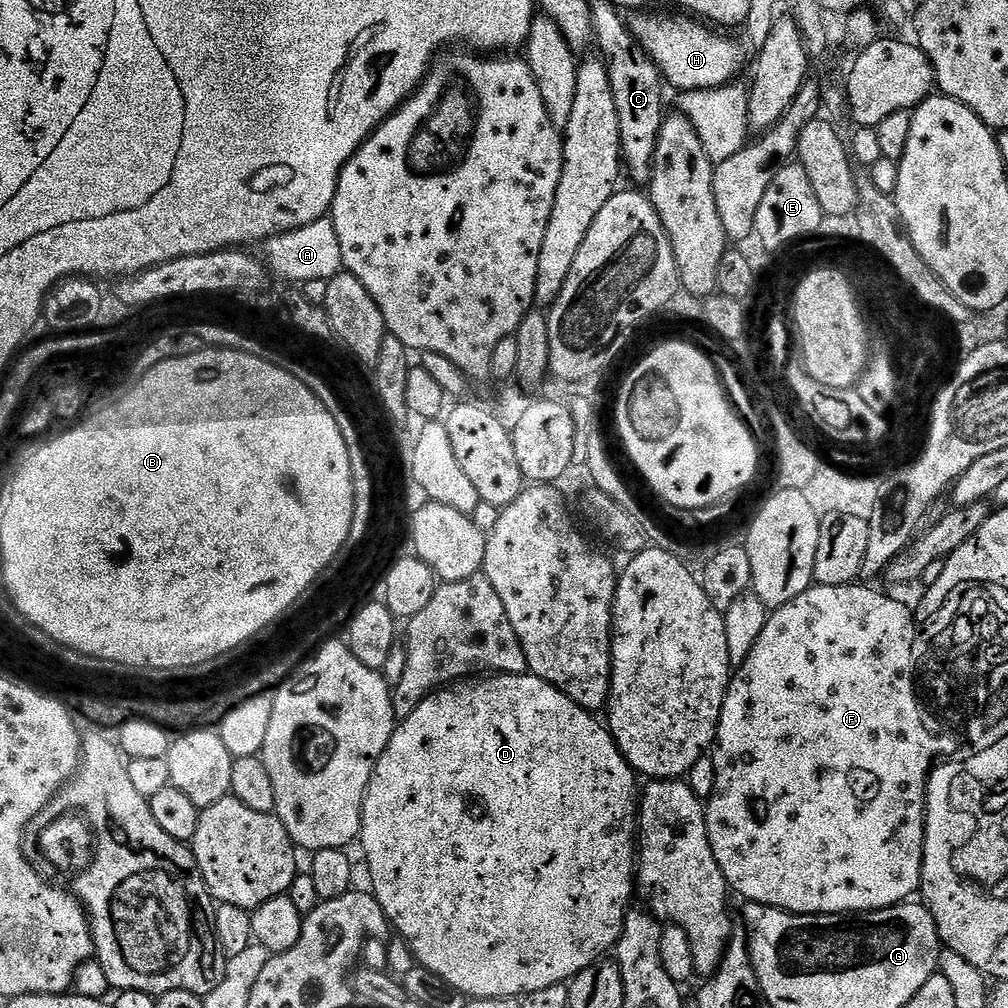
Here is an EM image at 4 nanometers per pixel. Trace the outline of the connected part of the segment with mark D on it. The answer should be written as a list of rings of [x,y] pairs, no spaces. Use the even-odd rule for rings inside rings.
[[[492,674],[427,696],[410,718],[397,723],[386,750],[378,758],[366,790],[358,837],[372,879],[370,891],[380,903],[382,916],[400,931],[399,939],[405,940],[416,955],[417,965],[438,974],[466,997],[523,998],[534,990],[571,981],[586,966],[605,959],[620,940],[624,919],[633,903],[634,873],[638,867],[638,776],[612,740],[611,732],[596,719],[542,678],[531,674]]]

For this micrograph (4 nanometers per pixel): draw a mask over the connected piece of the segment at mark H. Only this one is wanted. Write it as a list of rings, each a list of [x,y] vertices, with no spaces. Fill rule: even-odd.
[[[640,14],[636,21],[631,21],[630,27],[633,35],[636,37],[637,42],[640,44],[641,48],[643,48],[648,55],[651,56],[653,62],[656,64],[657,69],[660,71],[660,75],[663,76],[663,79],[667,81],[669,85],[673,84],[674,87],[680,88],[679,91],[681,93],[685,92],[703,92],[706,88],[722,88],[725,84],[731,84],[733,81],[737,79],[736,76],[740,72],[740,67],[744,64],[744,56],[740,53],[740,48],[735,44],[732,40],[727,40],[724,36],[715,36],[713,29],[711,27],[705,26],[699,19],[689,18],[684,14],[676,14],[680,16],[648,16],[652,14]]]

